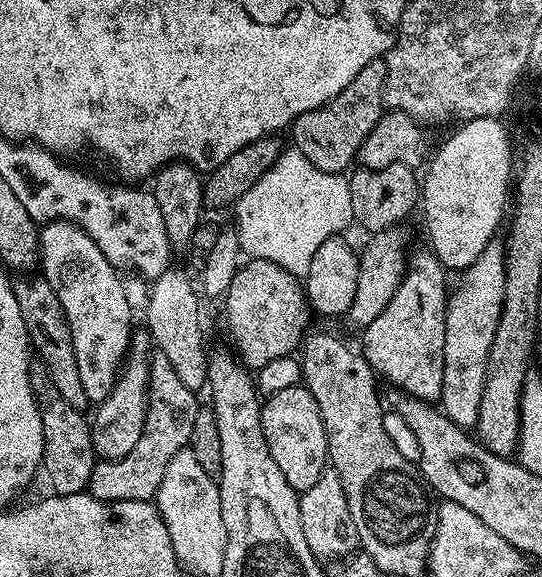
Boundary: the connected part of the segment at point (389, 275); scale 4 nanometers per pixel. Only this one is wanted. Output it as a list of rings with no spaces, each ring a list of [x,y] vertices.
[[[396,223],[380,233],[371,233],[367,246],[361,249],[357,295],[353,299],[349,314],[349,320],[356,325],[356,330],[366,329],[369,323],[373,323],[373,319],[377,319],[377,315],[381,315],[381,311],[385,311],[397,287],[403,282],[403,276],[409,268],[409,250],[412,248],[411,233],[404,225]]]

